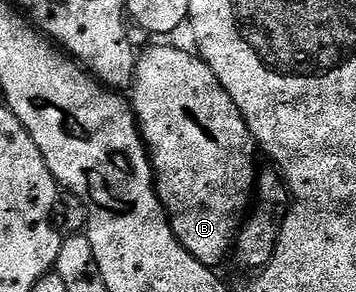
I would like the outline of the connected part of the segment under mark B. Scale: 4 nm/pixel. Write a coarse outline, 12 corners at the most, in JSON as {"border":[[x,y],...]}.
{"border":[[149,46],[130,102],[172,232],[216,269],[258,148],[199,54]]}

